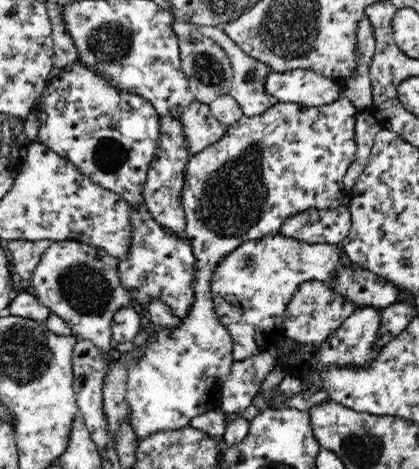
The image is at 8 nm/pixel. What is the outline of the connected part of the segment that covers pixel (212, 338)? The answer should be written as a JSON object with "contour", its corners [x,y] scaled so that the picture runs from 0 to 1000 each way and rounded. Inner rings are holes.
{"contour":[[[819,203],[804,215],[761,228],[661,217],[618,245],[575,247],[518,305],[449,339],[432,437],[444,458],[442,507],[456,520],[468,552],[458,599],[463,640],[446,672],[422,691],[422,701],[360,714],[339,742],[341,761],[315,776],[305,793],[301,849],[313,874],[308,900],[332,936],[346,936],[370,919],[401,921],[446,910],[465,889],[527,872],[532,814],[558,774],[558,733],[508,655],[513,644],[501,620],[513,569],[575,518],[666,497],[675,473],[714,452],[792,448],[816,437],[828,412],[819,384],[847,339],[845,271],[854,241],[857,235]]]}

